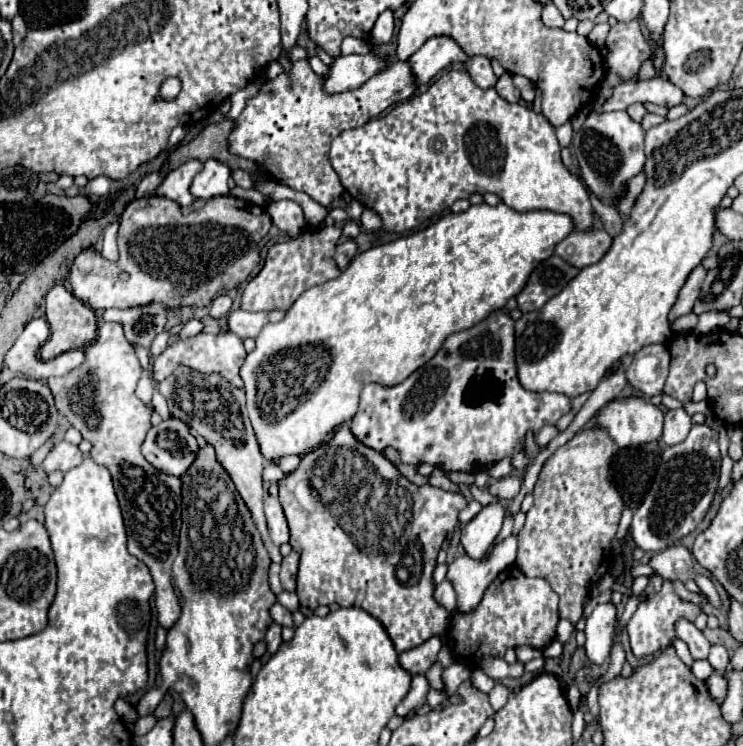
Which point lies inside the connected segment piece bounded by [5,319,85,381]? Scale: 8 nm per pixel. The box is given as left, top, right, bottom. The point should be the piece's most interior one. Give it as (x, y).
(23, 357)

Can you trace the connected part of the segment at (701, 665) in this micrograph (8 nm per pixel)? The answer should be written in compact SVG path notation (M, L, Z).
M695 661L691 669L693 669L695 677L701 679L701 681L703 681L703 679L709 679L711 673L715 673L715 669L709 665L709 661Z

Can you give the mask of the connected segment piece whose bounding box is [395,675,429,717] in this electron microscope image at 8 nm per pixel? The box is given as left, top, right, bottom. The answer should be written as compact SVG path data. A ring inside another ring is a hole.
M415 675L413 681L411 681L411 689L407 693L407 697L401 701L401 705L395 709L395 713L399 717L405 717L407 713L419 709L425 705L425 697L427 697L427 691L429 691L429 681L423 677L423 675Z

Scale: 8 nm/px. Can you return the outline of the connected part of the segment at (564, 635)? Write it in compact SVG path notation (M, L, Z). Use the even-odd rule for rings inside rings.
M560 618L556 629L556 639L564 644L571 637L574 630L575 626L570 621Z

